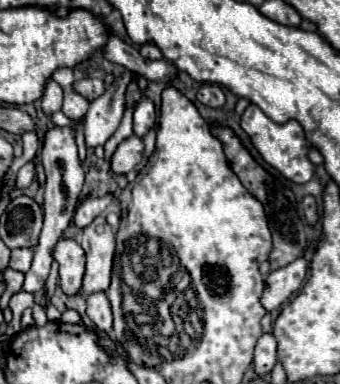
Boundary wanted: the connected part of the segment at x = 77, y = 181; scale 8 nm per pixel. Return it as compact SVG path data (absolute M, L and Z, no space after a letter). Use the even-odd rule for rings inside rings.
M54 127L52 131L48 131L48 135L44 139L44 149L42 149L42 165L44 165L44 171L46 171L44 227L42 227L42 233L40 233L38 247L34 249L32 267L26 273L26 281L22 285L22 291L26 291L26 293L36 293L36 291L44 289L48 273L50 273L50 265L52 265L52 247L56 245L56 241L62 237L64 229L72 221L82 185L84 185L84 171L82 171L82 165L80 165L78 147L76 147L76 141L74 141L74 129L72 127Z

